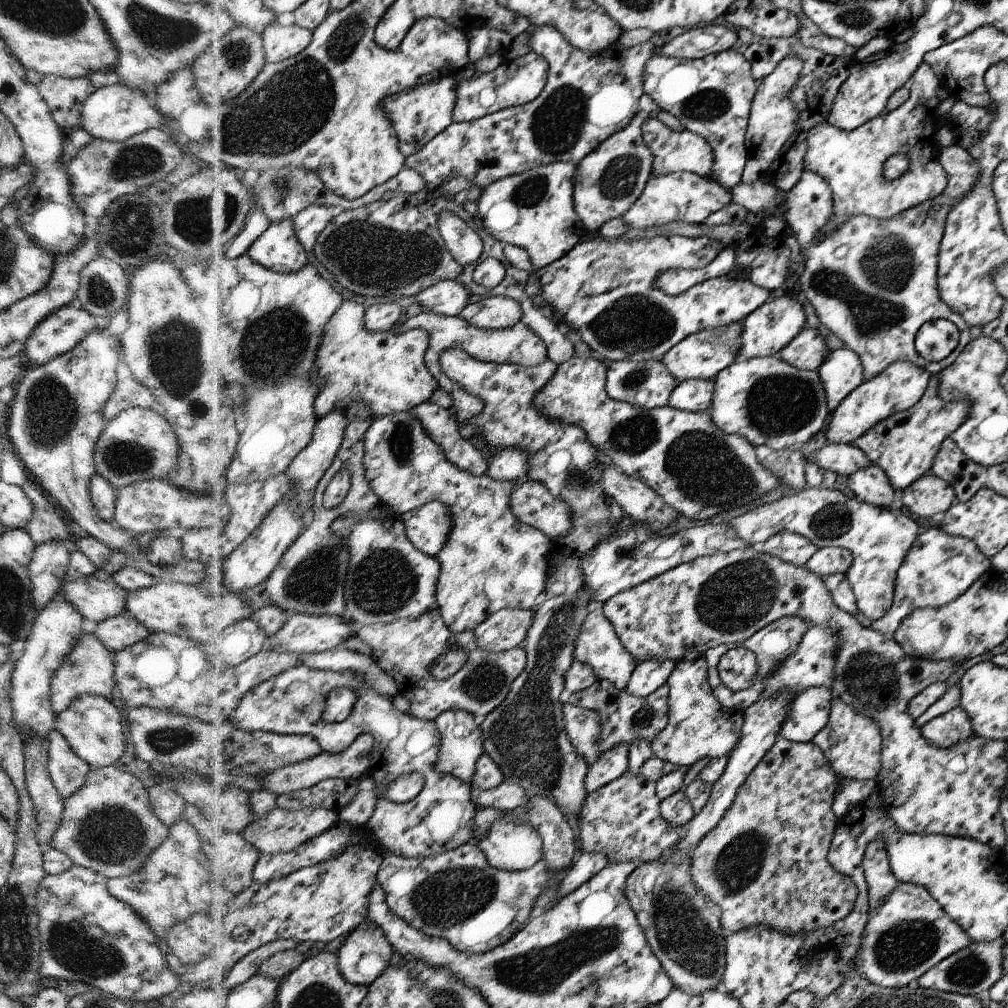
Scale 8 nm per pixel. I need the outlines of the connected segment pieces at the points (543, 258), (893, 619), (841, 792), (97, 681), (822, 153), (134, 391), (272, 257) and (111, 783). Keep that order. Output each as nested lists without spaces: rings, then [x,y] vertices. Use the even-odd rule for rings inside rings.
[[[572,161],[553,162],[488,186],[476,202],[486,231],[500,242],[524,248],[533,270],[544,269],[566,256],[589,232],[575,210],[578,168]]]
[[[940,527],[929,528],[916,537],[915,544],[908,550],[907,556],[900,565],[895,581],[894,604],[882,618],[876,620],[858,614],[860,610],[858,610],[851,584],[845,573],[821,577],[827,585],[827,589],[834,596],[836,604],[842,610],[856,615],[856,618],[859,618],[865,627],[884,635],[888,632],[896,633],[913,610],[938,608],[955,601],[966,593],[990,567],[991,559],[976,546],[972,539],[946,534]]]
[[[868,778],[868,780],[840,779],[839,790],[835,794],[835,802],[832,805],[836,818],[839,820],[842,816],[846,816],[854,806],[865,802],[875,790],[875,786],[874,778]]]
[[[94,633],[82,634],[74,650],[68,653],[62,666],[53,674],[50,685],[52,710],[56,715],[64,712],[76,697],[84,693],[102,696],[111,701],[112,688],[117,686],[114,673],[114,652],[106,650],[106,646],[94,636]]]
[[[923,61],[911,77],[909,97],[894,112],[878,115],[851,131],[836,128],[827,120],[806,134],[804,170],[823,175],[834,192],[835,216],[824,226],[822,234],[834,232],[855,216],[888,219],[905,210],[931,201],[947,188],[947,171],[941,162],[943,147],[939,132],[939,90],[942,84],[930,63]],[[896,154],[906,154],[911,164],[900,178],[885,178],[886,162]]]
[[[126,377],[124,380],[117,383],[114,392],[110,394],[108,402],[104,404],[102,410],[102,418],[109,422],[116,418],[119,412],[133,406],[142,408],[156,409],[158,398],[134,377]]]
[[[296,217],[288,218],[284,222],[271,222],[271,226],[254,242],[248,253],[258,264],[275,270],[290,274],[290,272],[300,272],[310,265],[307,247],[299,238],[299,228],[296,227]]]
[[[110,765],[99,769],[90,768],[84,786],[65,799],[62,820],[52,834],[49,845],[54,850],[64,852],[75,865],[92,869],[107,879],[122,878],[134,874],[136,870],[142,870],[148,856],[164,842],[168,832],[169,826],[162,823],[152,810],[149,789],[144,787],[138,777],[117,768],[116,765]]]

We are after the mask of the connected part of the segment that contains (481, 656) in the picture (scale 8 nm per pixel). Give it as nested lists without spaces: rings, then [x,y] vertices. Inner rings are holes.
[[[440,608],[424,614],[418,620],[400,619],[393,623],[365,625],[358,630],[359,637],[372,646],[380,667],[392,676],[398,690],[409,695],[409,713],[420,720],[437,721],[450,710],[464,710],[477,721],[483,720],[507,700],[516,678],[527,668],[526,648],[520,646],[492,653],[478,648],[474,630],[454,632],[444,618]],[[456,644],[468,652],[468,664],[450,680],[432,676],[432,666]]]

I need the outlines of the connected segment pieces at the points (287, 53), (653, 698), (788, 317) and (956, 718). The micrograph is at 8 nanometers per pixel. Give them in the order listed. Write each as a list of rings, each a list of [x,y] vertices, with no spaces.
[[[277,21],[264,30],[268,63],[280,63],[298,56],[315,41],[315,31],[300,24],[284,26]]]
[[[598,679],[594,685],[571,694],[567,703],[573,706],[586,707],[596,711],[596,714],[600,714],[600,719],[603,720],[601,747],[605,753],[618,744],[630,745],[636,738],[646,740],[648,744],[652,745],[652,740],[656,734],[662,733],[668,724],[668,697],[669,688],[666,683],[652,694],[636,698],[634,694],[628,694],[626,689],[620,690],[614,683]]]
[[[785,295],[766,301],[744,320],[743,350],[737,360],[778,355],[803,332],[805,324],[806,314],[800,302]]]
[[[962,706],[932,718],[921,727],[923,736],[939,748],[950,748],[975,734],[972,722]]]

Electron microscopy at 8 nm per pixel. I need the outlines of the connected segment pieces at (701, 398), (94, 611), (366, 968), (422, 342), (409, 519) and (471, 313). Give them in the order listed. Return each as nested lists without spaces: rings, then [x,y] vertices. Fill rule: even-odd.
[[[686,379],[671,394],[667,405],[692,412],[704,412],[711,409],[714,396],[715,383],[713,380]]]
[[[85,576],[73,581],[62,581],[59,592],[64,594],[80,610],[84,618],[102,622],[106,618],[121,615],[126,610],[129,591],[120,588],[112,578],[97,579]]]
[[[368,919],[340,948],[340,968],[348,982],[372,986],[392,966],[394,944]]]
[[[346,300],[326,328],[312,374],[312,380],[322,378],[326,384],[316,402],[316,412],[322,418],[338,408],[347,410],[356,402],[366,402],[373,415],[381,417],[412,411],[430,402],[441,385],[427,365],[429,348],[430,333],[422,329],[401,335],[392,331],[372,332],[367,325],[367,307]]]
[[[431,502],[404,514],[410,540],[424,552],[438,557],[450,540],[455,522],[444,502]]]
[[[492,295],[479,302],[468,303],[460,318],[484,330],[507,329],[522,322],[523,309],[516,299]]]

